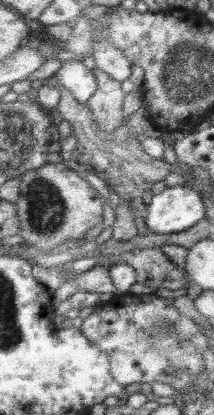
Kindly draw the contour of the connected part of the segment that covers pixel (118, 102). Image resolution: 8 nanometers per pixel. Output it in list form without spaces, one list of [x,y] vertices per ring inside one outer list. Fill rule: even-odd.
[[[98,67],[93,70],[98,78],[100,90],[88,104],[104,132],[118,132],[129,120],[127,114],[124,114],[127,94],[122,90],[120,80],[112,78]]]

